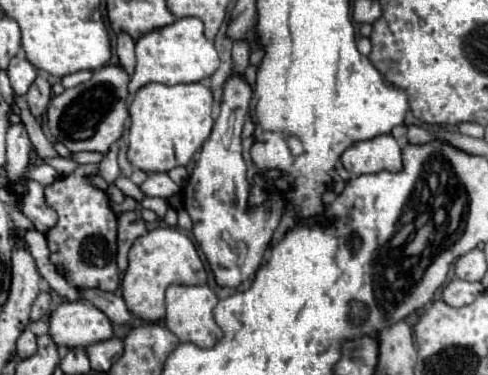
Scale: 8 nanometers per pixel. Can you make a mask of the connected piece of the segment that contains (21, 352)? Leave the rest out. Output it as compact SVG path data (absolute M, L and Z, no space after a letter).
M26 328L18 338L18 358L30 358L36 352L36 336Z

